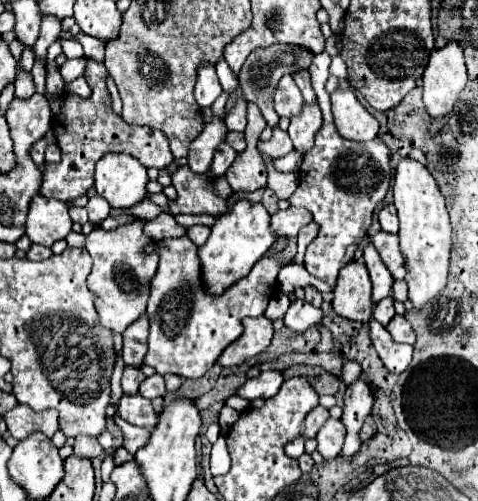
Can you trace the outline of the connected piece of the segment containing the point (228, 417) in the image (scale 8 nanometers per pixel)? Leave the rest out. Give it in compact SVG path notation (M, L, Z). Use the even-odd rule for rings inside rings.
M222 407L222 411L220 411L220 419L218 419L218 423L220 423L220 427L222 427L222 431L226 431L236 419L240 417L240 413L236 413L232 407Z

